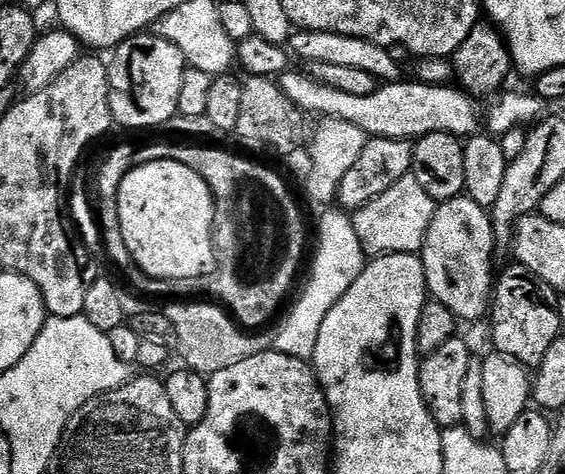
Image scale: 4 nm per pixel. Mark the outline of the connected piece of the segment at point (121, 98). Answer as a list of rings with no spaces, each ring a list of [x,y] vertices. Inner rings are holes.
[[[141,32],[115,47],[112,56],[108,68],[110,108],[119,125],[121,122],[132,130],[163,127],[178,114],[178,91],[182,88],[186,63],[182,52],[178,52],[170,40],[156,32]]]

